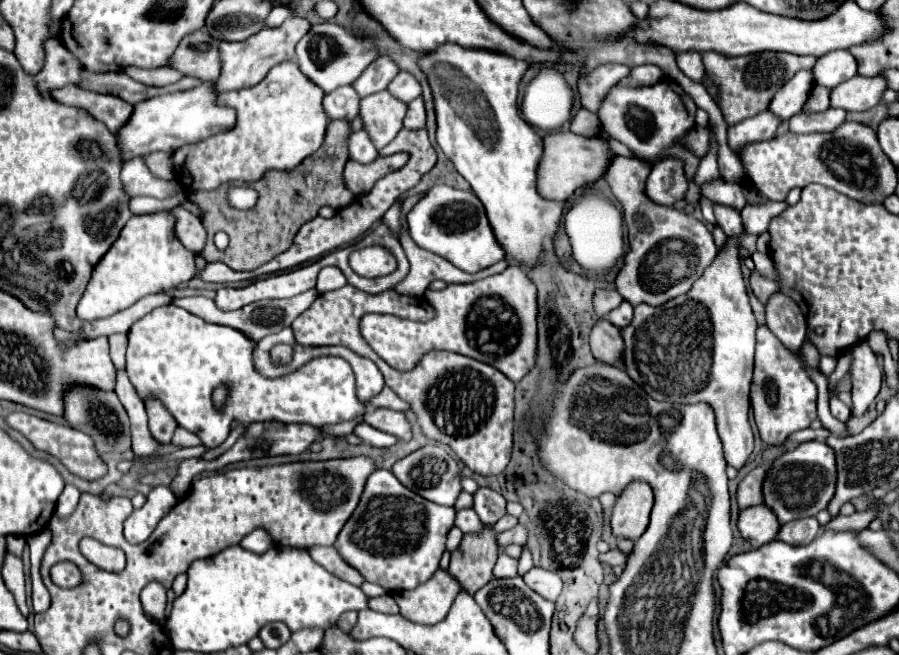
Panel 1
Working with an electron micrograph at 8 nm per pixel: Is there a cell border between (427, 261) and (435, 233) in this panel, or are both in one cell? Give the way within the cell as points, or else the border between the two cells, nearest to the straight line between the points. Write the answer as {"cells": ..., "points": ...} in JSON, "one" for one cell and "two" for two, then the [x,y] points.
{"cells":"two","points":[[427,192],[424,198],[407,215],[410,236],[418,246],[438,254],[438,256],[445,258],[456,268],[469,273],[485,270],[504,259]]}

